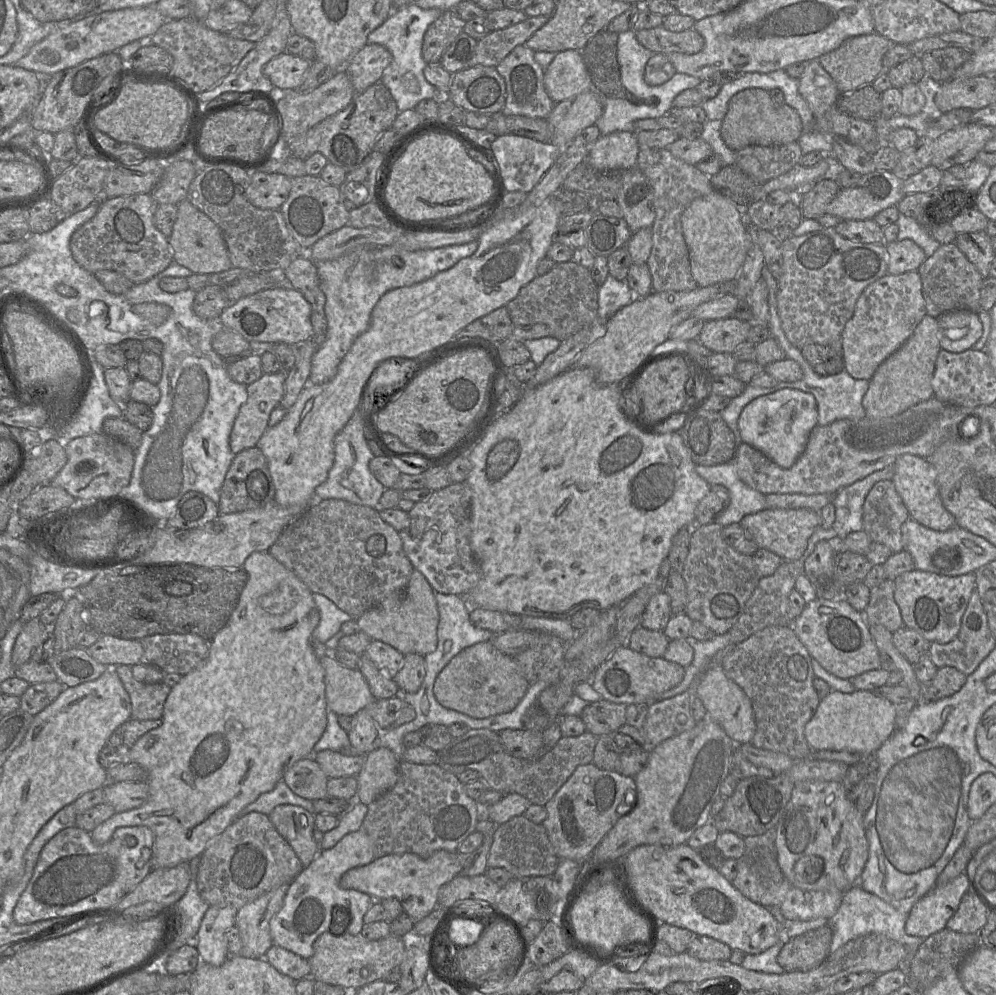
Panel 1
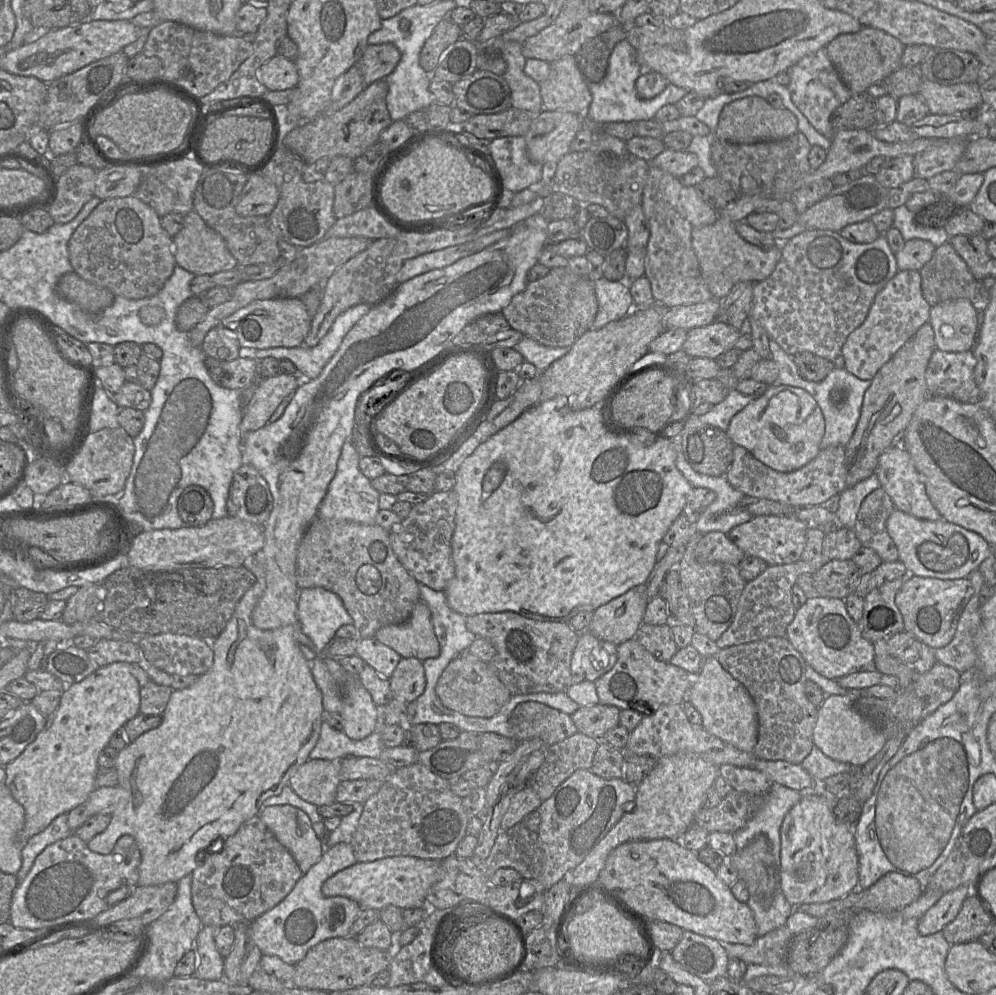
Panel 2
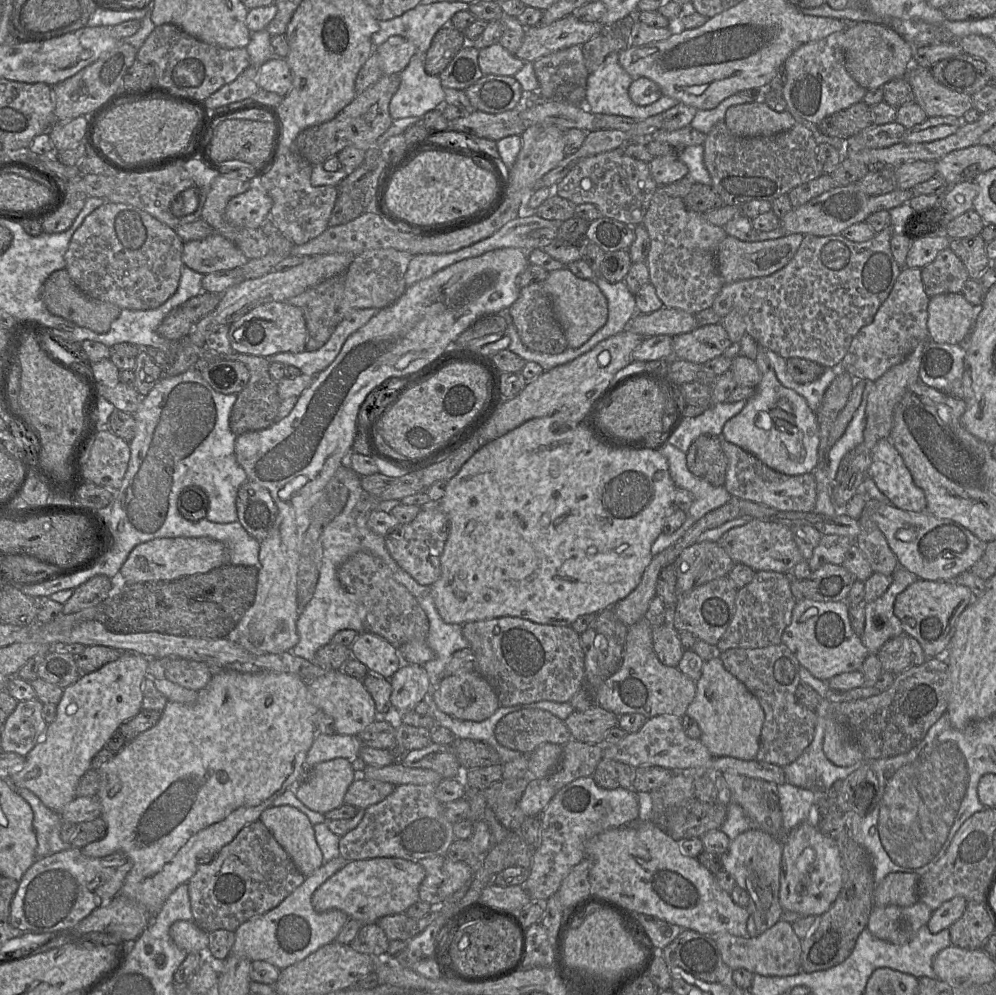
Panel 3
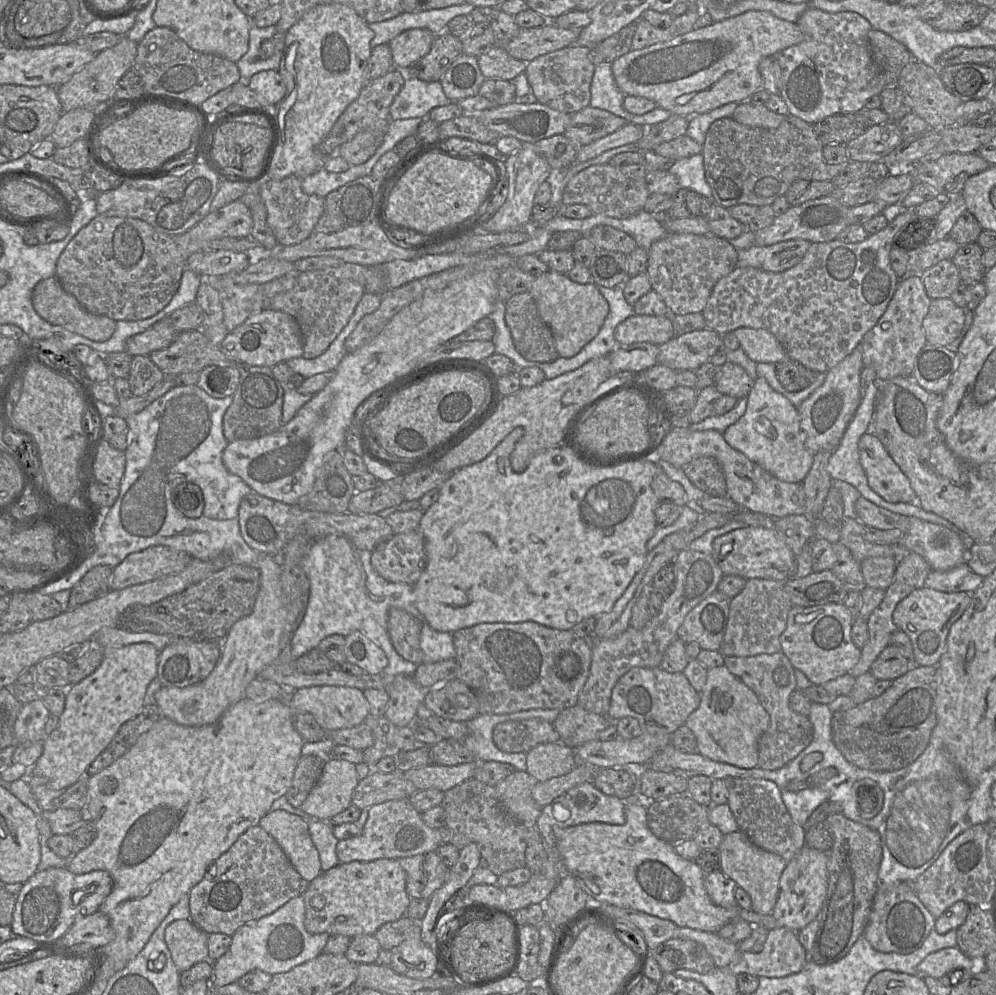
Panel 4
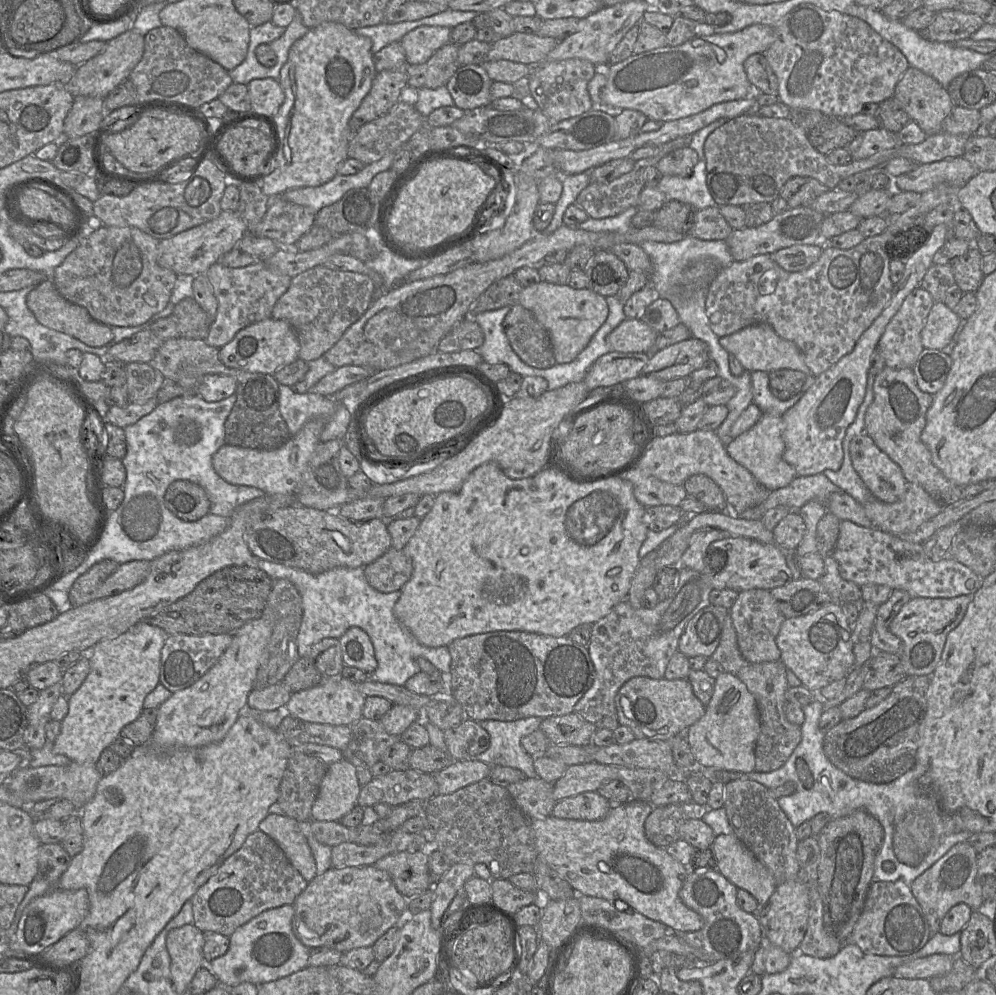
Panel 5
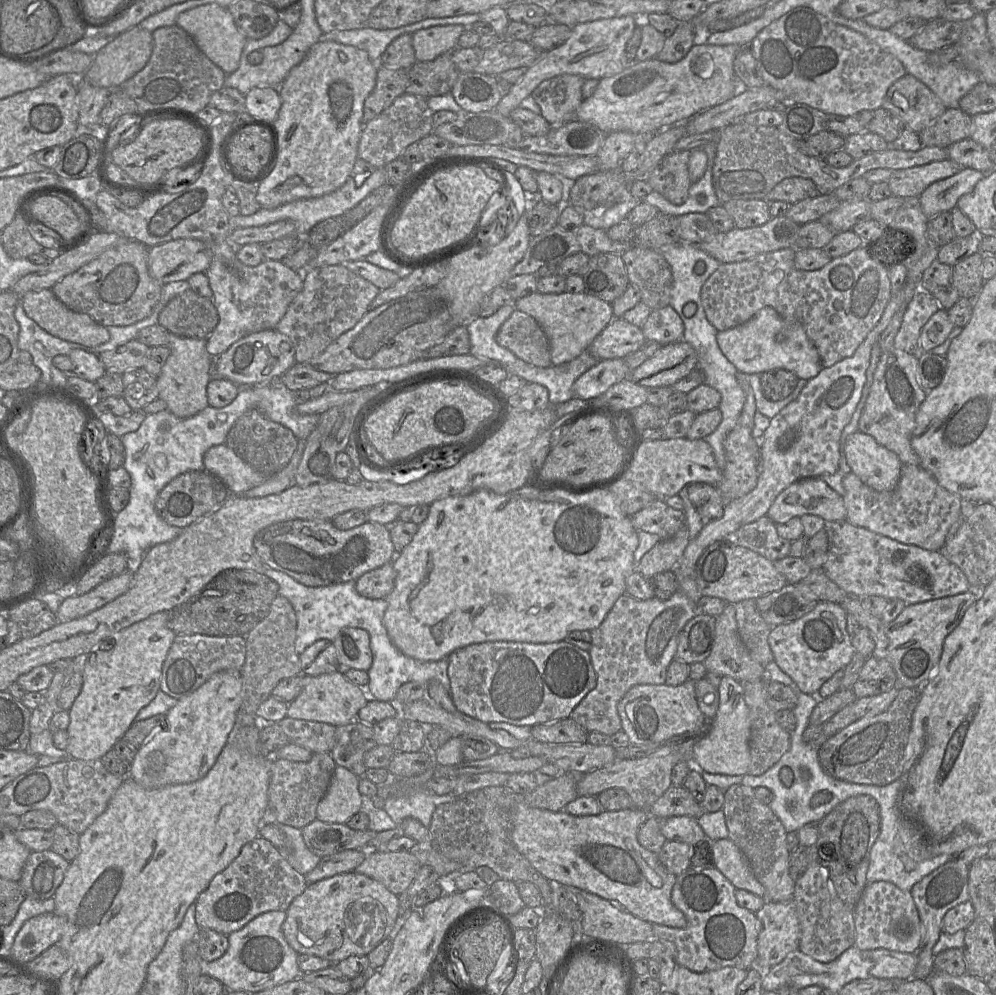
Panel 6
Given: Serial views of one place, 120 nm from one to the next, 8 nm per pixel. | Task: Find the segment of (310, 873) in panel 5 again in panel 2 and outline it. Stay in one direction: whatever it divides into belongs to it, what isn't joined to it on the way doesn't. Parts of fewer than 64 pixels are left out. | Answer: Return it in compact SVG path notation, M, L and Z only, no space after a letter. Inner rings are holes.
M293 805L262 808L258 814L276 839L291 853L303 874L316 864L326 849L306 812Z

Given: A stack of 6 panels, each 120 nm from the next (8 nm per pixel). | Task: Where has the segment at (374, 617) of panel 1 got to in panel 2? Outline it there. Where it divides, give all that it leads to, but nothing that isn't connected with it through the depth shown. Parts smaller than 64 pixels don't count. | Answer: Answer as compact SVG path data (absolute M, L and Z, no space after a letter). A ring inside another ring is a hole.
M421 599L407 621L386 625L374 637L399 653L402 658L424 661L440 654L440 644L434 631L430 609Z

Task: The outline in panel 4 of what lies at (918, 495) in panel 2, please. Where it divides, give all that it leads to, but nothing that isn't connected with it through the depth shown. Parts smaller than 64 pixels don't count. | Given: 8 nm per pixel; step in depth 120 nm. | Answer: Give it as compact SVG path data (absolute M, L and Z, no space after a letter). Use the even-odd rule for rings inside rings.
M872 431L861 436L858 449L860 463L874 492L887 502L917 502L917 495L910 480Z

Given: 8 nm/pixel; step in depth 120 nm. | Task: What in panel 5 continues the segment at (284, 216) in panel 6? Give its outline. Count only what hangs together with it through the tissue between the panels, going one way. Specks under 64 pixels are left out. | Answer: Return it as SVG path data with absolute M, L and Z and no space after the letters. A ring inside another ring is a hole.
M388 153L380 160L365 165L364 168L356 174L352 175L337 174L330 181L319 186L299 187L299 188L289 189L285 191L283 194L281 194L282 199L295 204L312 208L315 212L318 212L321 208L337 202L347 191L351 189L367 188L375 175L391 168L393 157L394 153Z

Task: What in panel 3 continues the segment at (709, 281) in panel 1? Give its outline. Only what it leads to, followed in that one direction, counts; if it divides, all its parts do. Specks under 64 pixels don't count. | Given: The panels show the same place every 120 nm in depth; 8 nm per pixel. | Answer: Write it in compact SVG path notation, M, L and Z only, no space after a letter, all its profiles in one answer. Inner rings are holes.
M796 233L773 240L744 242L727 235L716 251L717 269L724 283L769 276L787 265L797 252L803 238L804 235Z

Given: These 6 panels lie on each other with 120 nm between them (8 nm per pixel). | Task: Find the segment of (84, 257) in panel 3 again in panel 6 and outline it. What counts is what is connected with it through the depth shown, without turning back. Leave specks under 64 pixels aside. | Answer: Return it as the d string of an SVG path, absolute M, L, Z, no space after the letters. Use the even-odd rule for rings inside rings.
M120 237L116 244L62 278L51 290L69 309L88 314L105 327L135 324L151 315L163 287L149 273L148 251L143 243Z

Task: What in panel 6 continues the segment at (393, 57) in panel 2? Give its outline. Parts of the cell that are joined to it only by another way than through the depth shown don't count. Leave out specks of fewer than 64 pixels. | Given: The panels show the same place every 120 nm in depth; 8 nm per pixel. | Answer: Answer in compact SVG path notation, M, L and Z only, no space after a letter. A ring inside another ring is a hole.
M462 25L432 26L412 34L412 45L418 62L431 61L457 48L458 40L465 31Z

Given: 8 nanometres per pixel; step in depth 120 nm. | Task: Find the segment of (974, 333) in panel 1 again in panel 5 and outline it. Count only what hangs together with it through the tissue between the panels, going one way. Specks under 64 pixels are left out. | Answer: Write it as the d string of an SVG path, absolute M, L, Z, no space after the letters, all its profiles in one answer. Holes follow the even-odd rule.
M935 301L921 331L924 348L941 350L951 340L961 322L957 313L944 302Z

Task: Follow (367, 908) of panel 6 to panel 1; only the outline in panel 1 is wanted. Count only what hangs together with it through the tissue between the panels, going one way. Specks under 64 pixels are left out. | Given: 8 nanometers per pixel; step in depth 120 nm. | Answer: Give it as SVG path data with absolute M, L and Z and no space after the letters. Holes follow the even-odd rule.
M438 850L428 858L421 858L414 853L395 853L348 870L342 875L339 885L343 889L366 893L375 901L382 901L386 898L397 899L403 911L415 924L438 906L440 889L455 876L461 874L462 869L463 856L457 851Z

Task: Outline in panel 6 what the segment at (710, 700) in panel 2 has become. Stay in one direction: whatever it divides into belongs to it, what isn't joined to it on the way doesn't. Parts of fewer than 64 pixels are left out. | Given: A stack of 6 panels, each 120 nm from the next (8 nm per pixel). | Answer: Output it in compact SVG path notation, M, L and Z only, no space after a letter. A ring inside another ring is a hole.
M723 676L718 687L720 702L709 733L692 748L692 759L712 774L745 775L751 761L750 713L744 698L744 686L730 676Z

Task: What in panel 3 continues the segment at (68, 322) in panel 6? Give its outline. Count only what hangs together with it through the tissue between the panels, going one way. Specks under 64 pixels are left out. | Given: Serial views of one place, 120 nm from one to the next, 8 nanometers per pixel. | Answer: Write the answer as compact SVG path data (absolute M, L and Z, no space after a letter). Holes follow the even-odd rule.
M61 269L53 272L41 287L41 299L47 310L56 316L88 328L96 333L107 333L111 324L119 317L121 310L118 306L93 299L84 294L72 281L67 270Z

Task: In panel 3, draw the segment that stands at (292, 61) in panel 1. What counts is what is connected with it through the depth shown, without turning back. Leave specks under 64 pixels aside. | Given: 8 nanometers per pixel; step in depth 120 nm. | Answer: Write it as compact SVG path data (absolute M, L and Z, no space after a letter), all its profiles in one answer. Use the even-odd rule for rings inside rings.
M270 59L258 69L255 82L259 88L282 97L292 88L292 74L285 59Z

